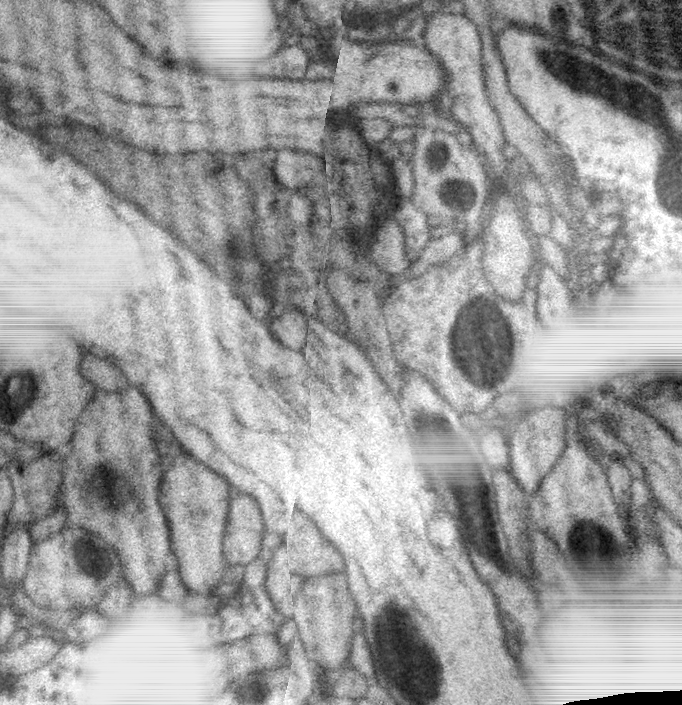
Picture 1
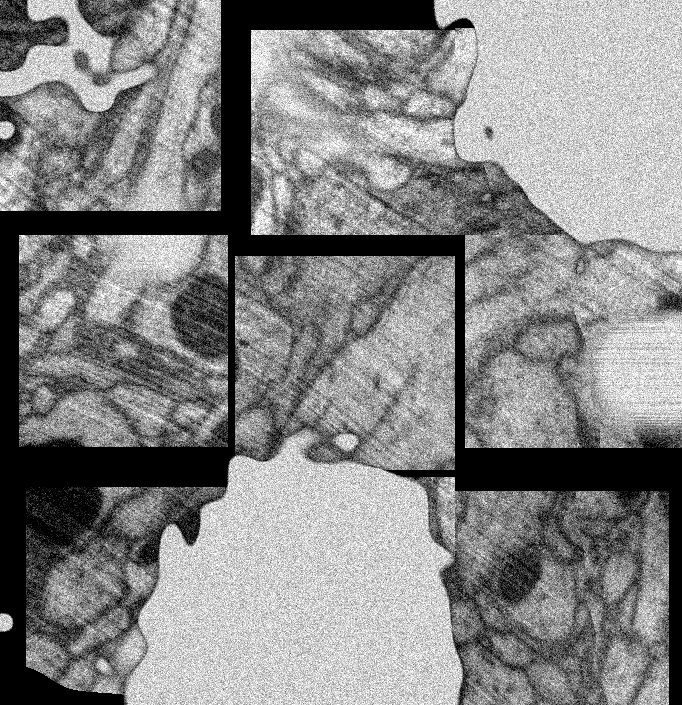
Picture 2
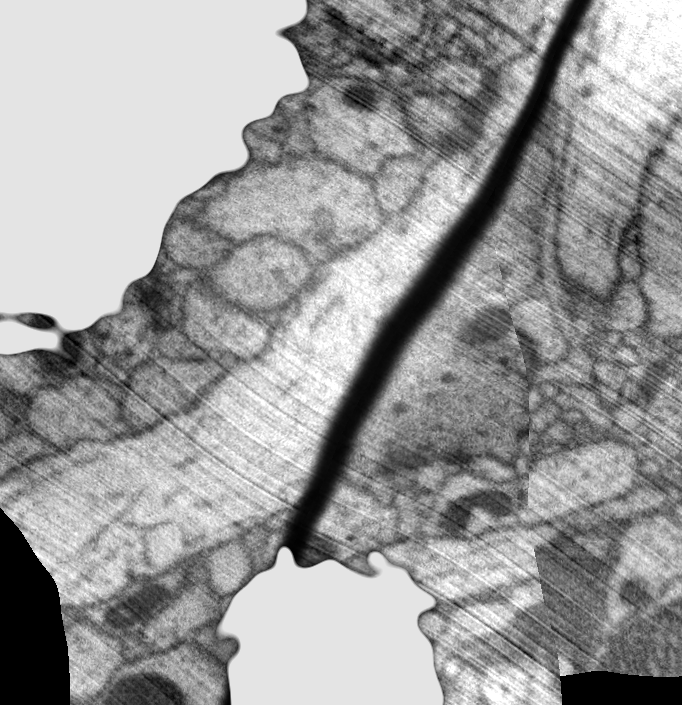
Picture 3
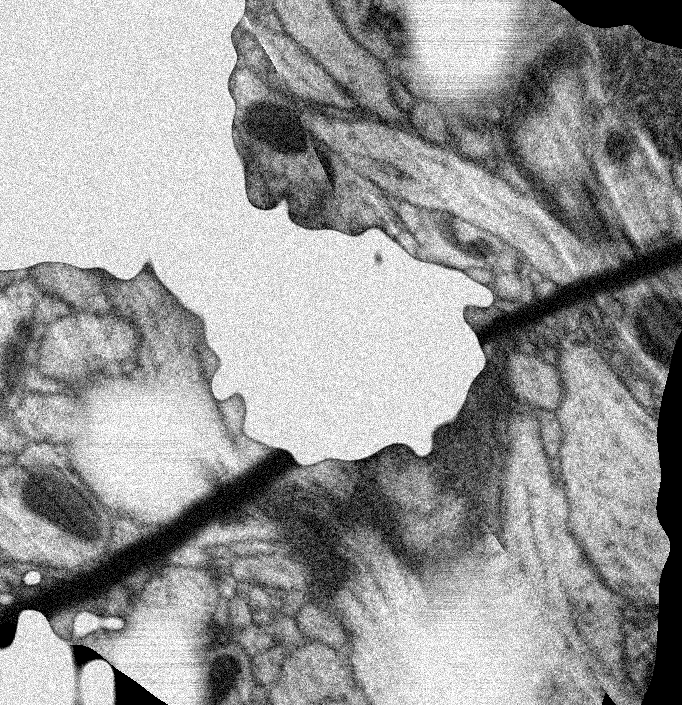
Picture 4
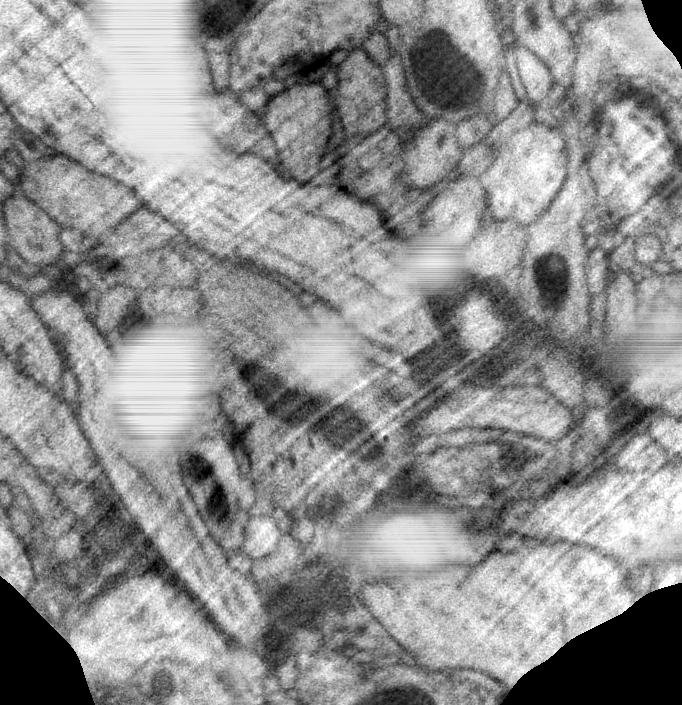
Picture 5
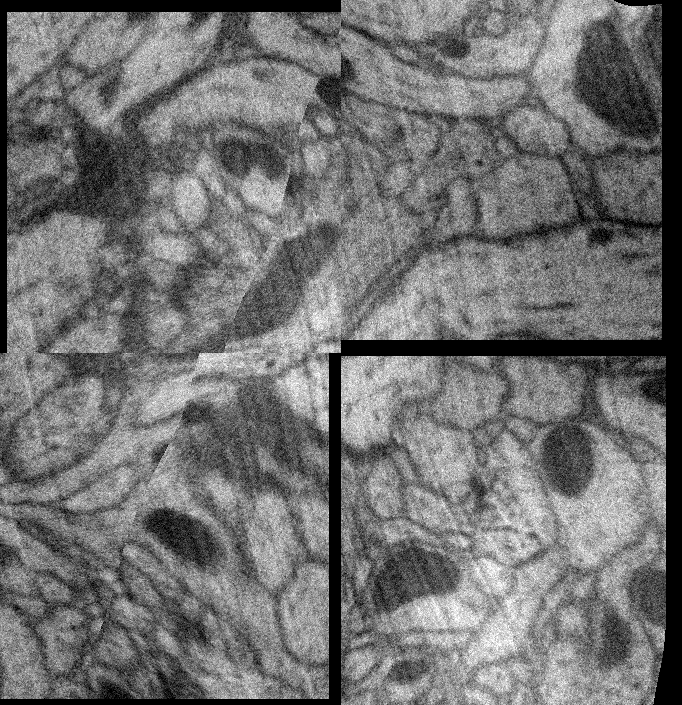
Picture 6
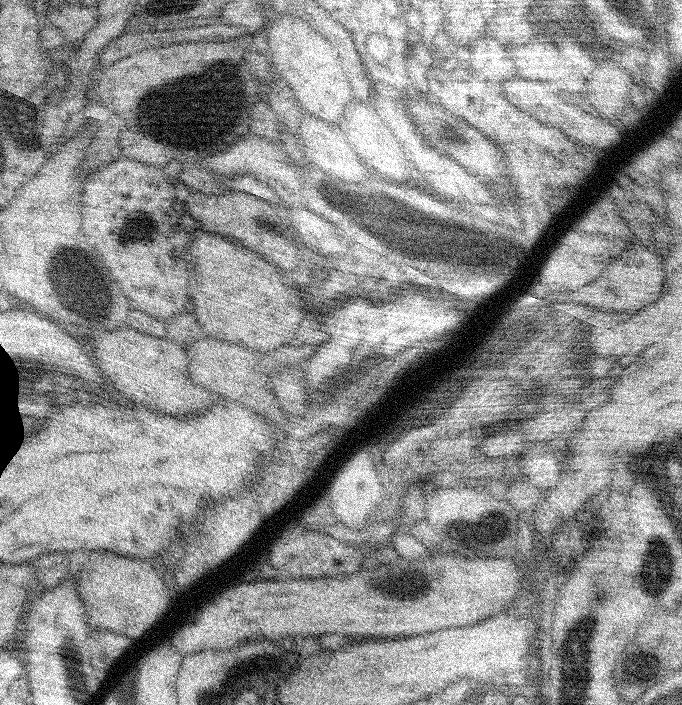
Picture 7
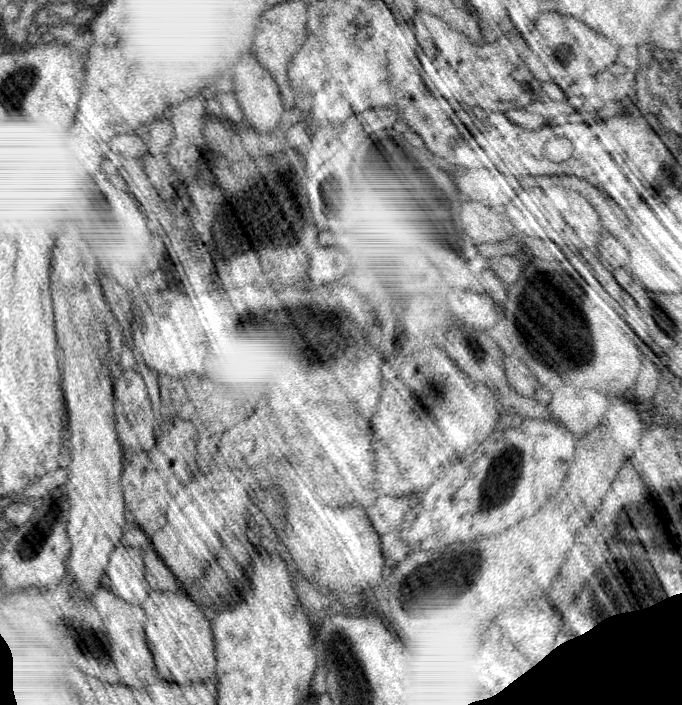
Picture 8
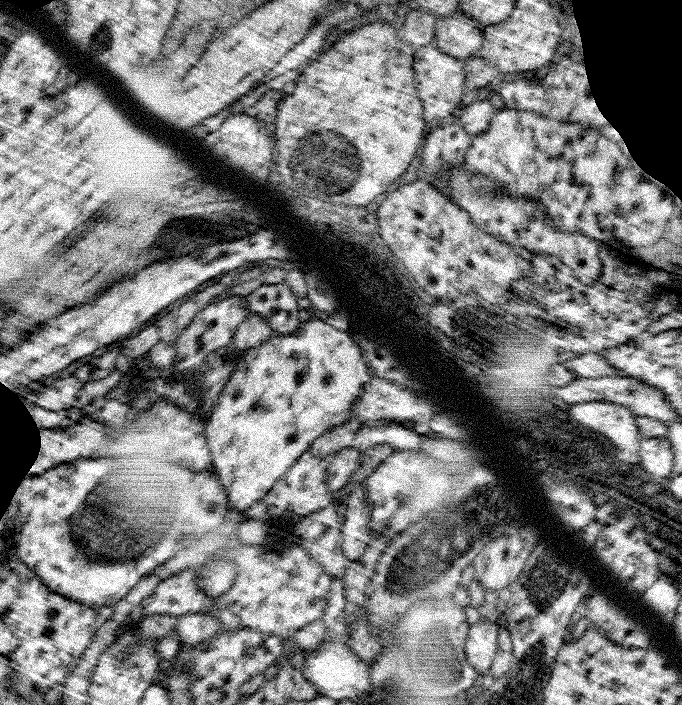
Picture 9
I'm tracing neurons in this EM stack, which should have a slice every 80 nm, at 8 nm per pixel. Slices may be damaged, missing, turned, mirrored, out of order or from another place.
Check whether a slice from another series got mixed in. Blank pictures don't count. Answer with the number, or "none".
9

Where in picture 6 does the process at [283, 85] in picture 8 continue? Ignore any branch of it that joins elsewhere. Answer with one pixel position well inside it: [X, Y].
[19, 377]

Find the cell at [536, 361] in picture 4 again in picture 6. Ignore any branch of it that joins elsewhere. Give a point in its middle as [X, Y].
[92, 343]

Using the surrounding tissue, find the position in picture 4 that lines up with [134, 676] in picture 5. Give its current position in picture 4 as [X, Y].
[602, 105]

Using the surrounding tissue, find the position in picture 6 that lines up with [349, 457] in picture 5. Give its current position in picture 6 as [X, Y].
[197, 338]

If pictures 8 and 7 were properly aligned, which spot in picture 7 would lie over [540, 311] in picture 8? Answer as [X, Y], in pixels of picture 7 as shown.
[214, 116]

